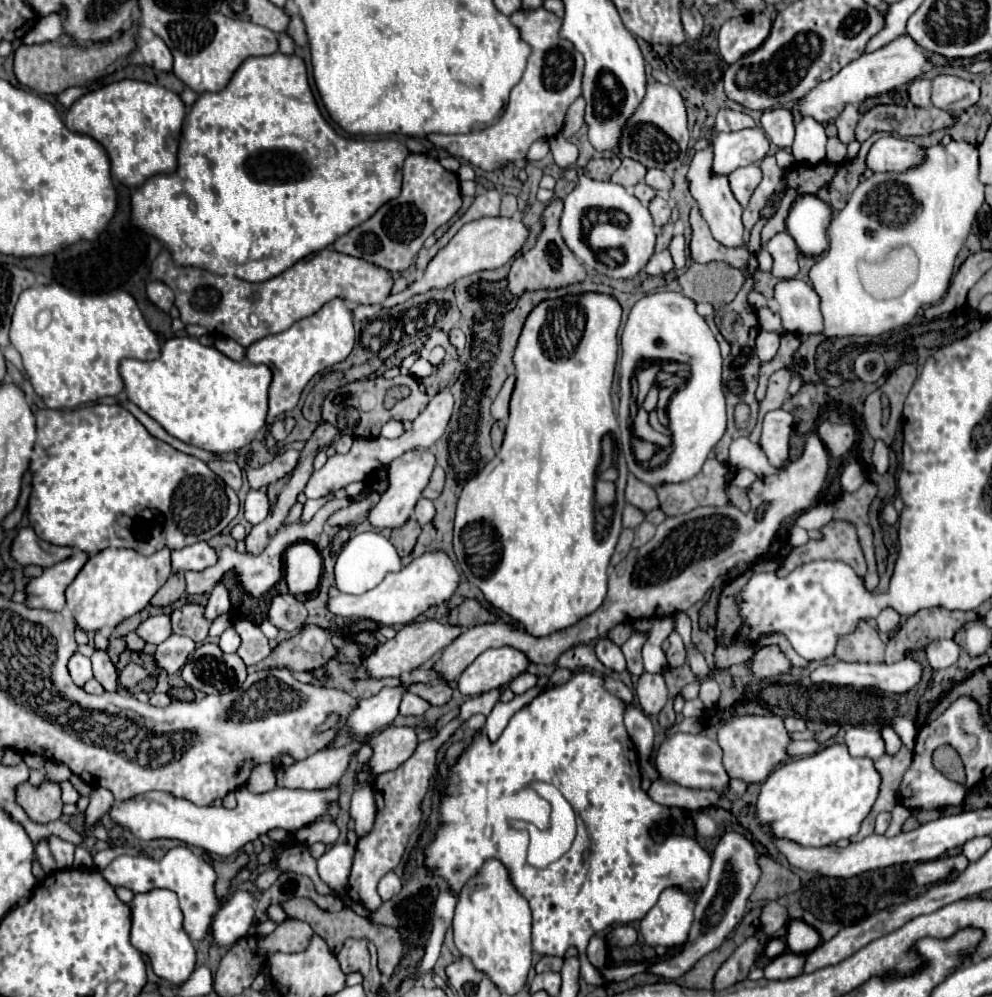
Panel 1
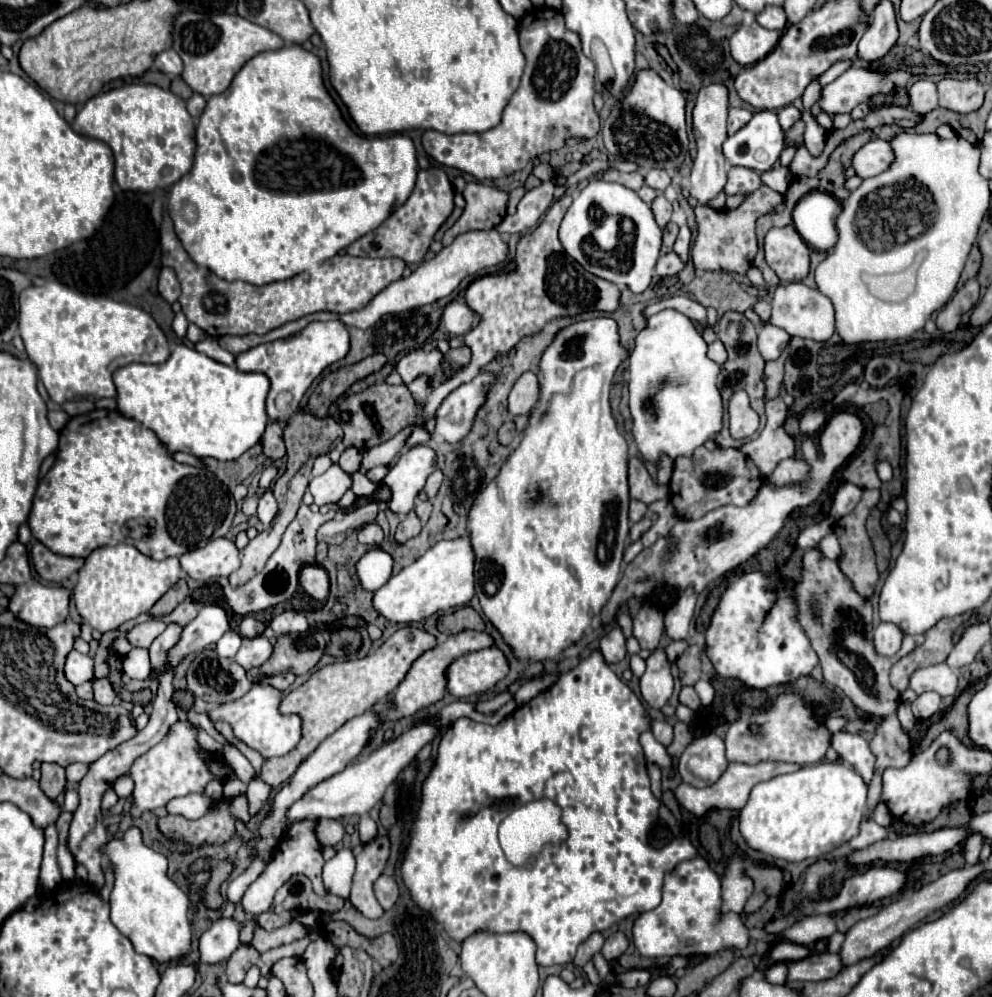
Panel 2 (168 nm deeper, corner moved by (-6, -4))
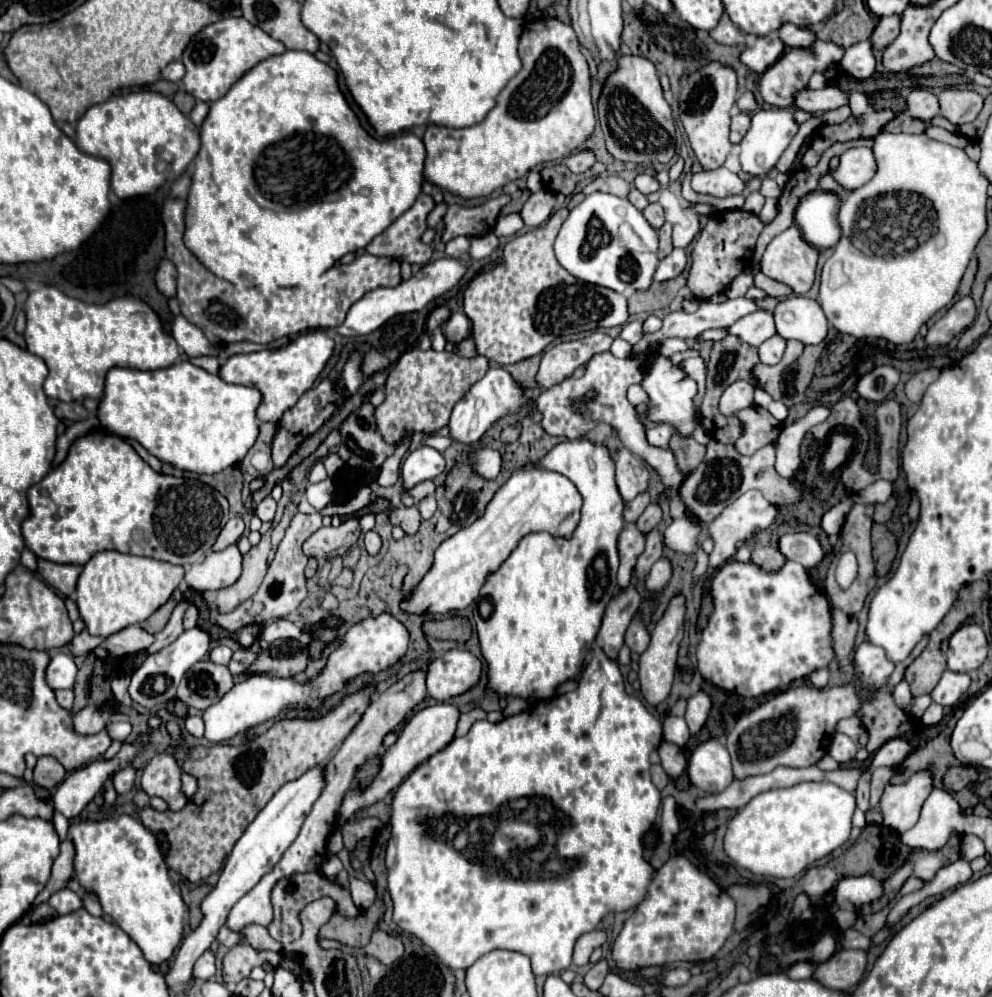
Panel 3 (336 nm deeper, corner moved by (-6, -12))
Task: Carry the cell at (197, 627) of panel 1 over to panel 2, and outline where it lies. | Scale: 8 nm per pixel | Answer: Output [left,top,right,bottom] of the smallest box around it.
[159,599,199,627]

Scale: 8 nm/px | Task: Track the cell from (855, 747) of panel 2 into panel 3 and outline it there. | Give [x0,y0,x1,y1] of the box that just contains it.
[829,733,857,763]

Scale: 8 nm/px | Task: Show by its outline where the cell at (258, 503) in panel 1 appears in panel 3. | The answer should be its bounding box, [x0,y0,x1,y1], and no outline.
[255,497,277,523]

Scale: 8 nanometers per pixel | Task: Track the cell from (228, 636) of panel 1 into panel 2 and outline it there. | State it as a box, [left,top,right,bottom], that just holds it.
[215,631,241,657]

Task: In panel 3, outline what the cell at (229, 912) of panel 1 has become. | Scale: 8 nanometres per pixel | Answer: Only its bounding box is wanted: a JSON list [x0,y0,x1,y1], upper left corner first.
[193,949,217,981]

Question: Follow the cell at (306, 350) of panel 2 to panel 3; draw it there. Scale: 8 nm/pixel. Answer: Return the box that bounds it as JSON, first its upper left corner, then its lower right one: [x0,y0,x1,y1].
[219,329,335,424]

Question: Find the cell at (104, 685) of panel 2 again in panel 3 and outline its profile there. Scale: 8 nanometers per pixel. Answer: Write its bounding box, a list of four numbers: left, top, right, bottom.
[75,705,105,735]

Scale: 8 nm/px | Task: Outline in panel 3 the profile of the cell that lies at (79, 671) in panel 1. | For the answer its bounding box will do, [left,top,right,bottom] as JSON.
[47,653,77,689]

